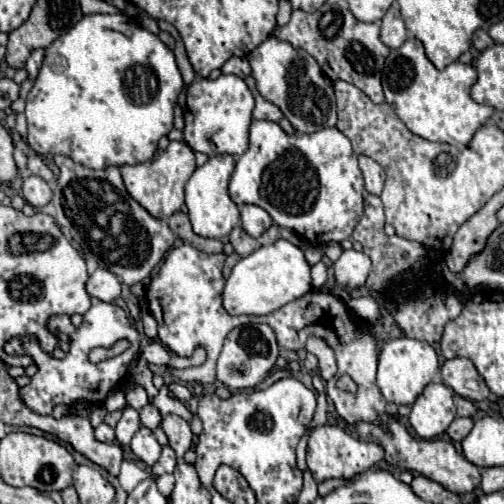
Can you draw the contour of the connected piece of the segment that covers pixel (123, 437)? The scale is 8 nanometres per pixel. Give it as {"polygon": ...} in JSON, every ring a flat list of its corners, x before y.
{"polygon":[[126,407,124,413,122,413,122,419,120,419,118,425,116,425,116,441,118,441,124,449,128,449,130,439,132,439,132,435,134,435,138,429,140,429,138,411,132,409,132,407]]}

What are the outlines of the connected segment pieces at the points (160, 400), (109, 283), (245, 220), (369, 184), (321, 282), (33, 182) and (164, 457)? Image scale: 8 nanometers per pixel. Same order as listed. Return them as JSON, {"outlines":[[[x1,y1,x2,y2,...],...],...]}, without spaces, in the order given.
{"outlines":[[[166,385,158,391,158,395,154,397,154,405,162,411,162,413,178,413,186,423,192,421,192,413,186,409,184,403,180,403,176,397,170,397,169,389]],[[96,269,88,283,86,283,86,289,92,297,100,299,100,301,106,301,106,303,112,303,120,297,120,281,116,275,112,275,110,271,106,269]],[[242,205,240,215,242,227,250,237,260,237,272,225,272,217,258,205]],[[360,155,360,171,364,175,366,189,374,195,380,195,382,185,384,185,384,169,374,159,370,159,366,155]],[[318,262,311,268,312,286,315,289,325,289,327,280,327,266,322,262]],[[30,175,24,179,22,183,22,193,24,193,24,199,34,207,34,209,42,209,44,205,48,205,52,201,52,189,50,185,36,177,36,175]],[[164,447,164,449,162,449,160,459,152,465,152,473,154,473,154,475,172,473,172,471,174,471,174,467,176,467,176,455,174,455,174,451,172,451,170,447]]]}

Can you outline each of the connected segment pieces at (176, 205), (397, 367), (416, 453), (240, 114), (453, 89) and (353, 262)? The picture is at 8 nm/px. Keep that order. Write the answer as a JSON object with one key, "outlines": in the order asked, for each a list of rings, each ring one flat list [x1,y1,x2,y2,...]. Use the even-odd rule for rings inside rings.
{"outlines":[[[170,141,168,149,160,151,152,161,140,165,120,167,126,191,156,219,166,219,172,213,180,211,184,205,184,185,196,169,194,151,184,141]],[[398,337,388,341,380,351,376,385,386,401,396,405,412,405,420,395,420,391,428,383,432,383,432,377,436,371,438,371,438,355,426,341]],[[382,417,382,419,388,425,390,435,384,431,384,427,378,427,372,423,358,423,356,433,364,441,378,443,384,449,384,459,388,465,420,473,420,475,444,485,452,493,470,493,480,487,480,469,476,465,468,463,466,457,462,453,458,453,450,441,444,441,444,439,418,441,418,439,410,437,410,433,404,429,404,425,400,425,396,419,392,419,392,417],[386,449,388,449,388,453,386,453]],[[220,75,218,79,198,79,188,89,186,101,186,127,184,127,184,141,200,153,208,157,228,153,228,155,242,155,248,149,248,129,252,123,252,109,254,97,244,83,242,77,236,75]],[[410,37,402,47,390,51,382,71,386,103,394,107,402,123,428,141,440,141,454,147,466,147,476,129,480,129,494,113,490,105,480,105,470,97,476,79,476,69,460,61,438,71,426,57,424,45,414,37]],[[348,249,340,255,340,259,334,263,334,277,336,283,346,289,362,287,368,279,372,261,366,253,358,253,354,249]]]}

